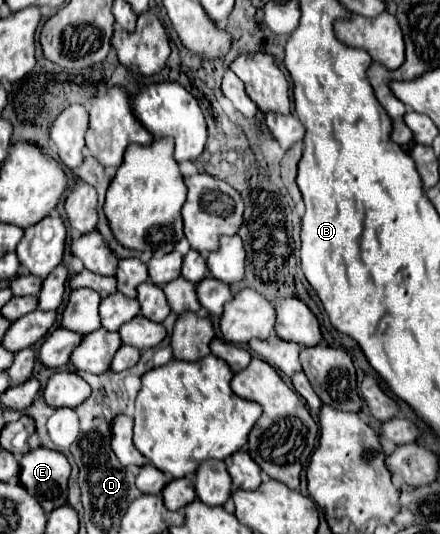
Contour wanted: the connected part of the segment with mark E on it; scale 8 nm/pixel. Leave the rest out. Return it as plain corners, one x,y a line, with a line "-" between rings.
35,448
21,460
21,484
41,502
45,512
67,504
69,476
71,464
61,452

